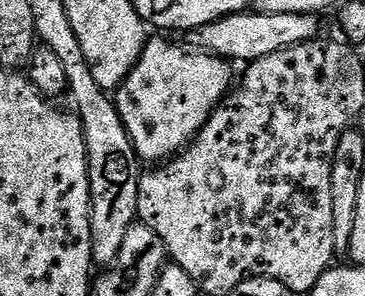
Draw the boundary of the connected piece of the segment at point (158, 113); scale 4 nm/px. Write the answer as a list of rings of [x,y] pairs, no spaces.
[[[147,40],[136,67],[116,91],[120,119],[138,152],[139,162],[165,163],[177,157],[232,88],[235,77],[231,62],[183,45]]]

